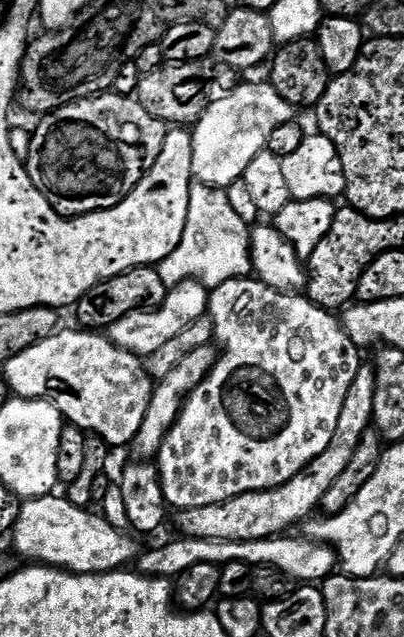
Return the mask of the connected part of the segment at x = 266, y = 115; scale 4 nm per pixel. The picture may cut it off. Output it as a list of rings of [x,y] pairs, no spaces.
[[[270,82],[243,83],[232,89],[228,95],[212,98],[205,113],[193,124],[191,140],[193,141],[193,176],[198,182],[231,189],[242,180],[249,161],[257,153],[267,150],[267,142],[277,125],[292,122],[293,108],[287,104],[285,97],[273,89]]]

